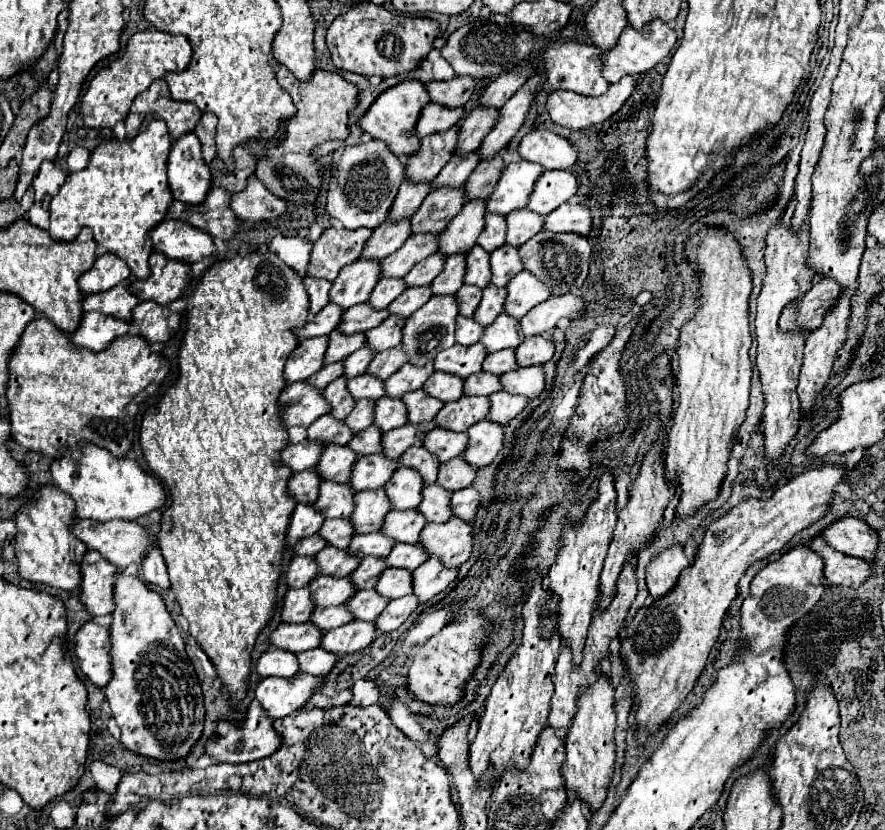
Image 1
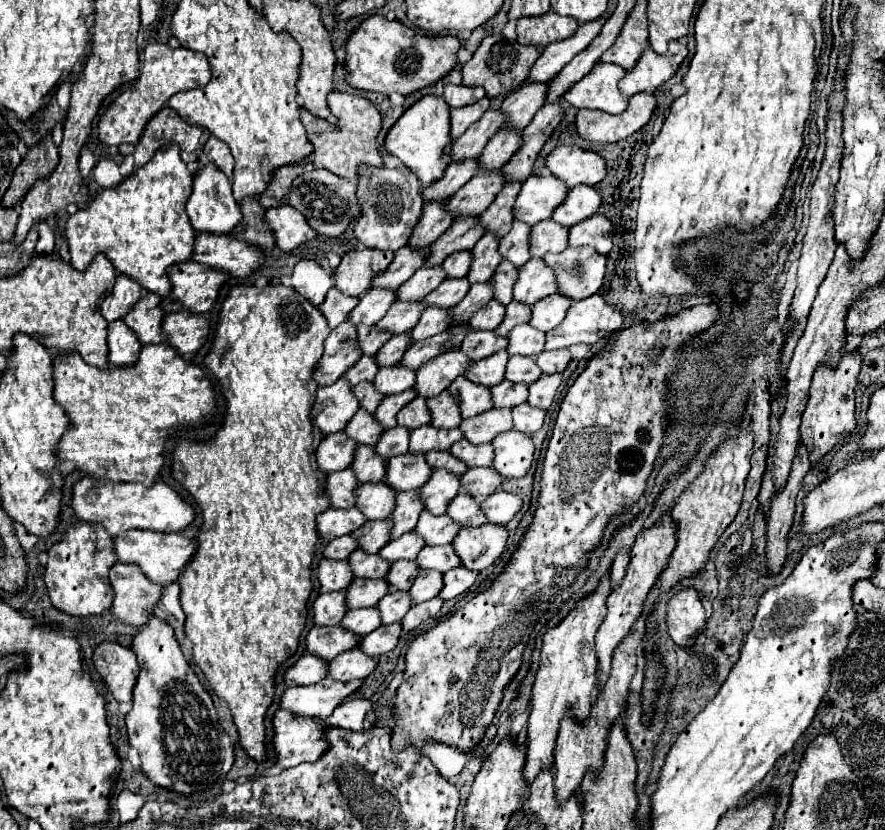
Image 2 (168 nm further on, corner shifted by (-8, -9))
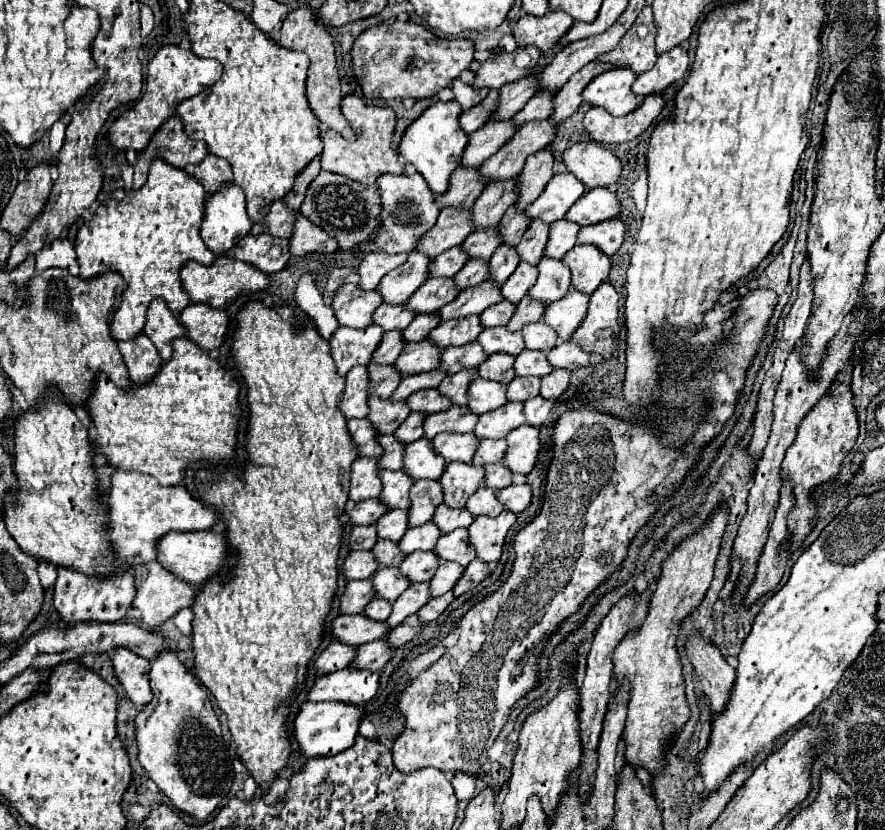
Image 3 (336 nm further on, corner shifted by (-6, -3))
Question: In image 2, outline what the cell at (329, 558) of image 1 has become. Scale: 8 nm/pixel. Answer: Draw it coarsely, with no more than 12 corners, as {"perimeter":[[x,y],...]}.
{"perimeter":[[355,550],[347,562],[355,578],[383,578],[391,566]]}

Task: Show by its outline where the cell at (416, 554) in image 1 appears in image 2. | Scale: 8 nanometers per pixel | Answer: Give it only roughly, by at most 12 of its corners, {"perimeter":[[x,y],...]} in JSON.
{"perimeter":[[451,544],[425,546],[417,554],[421,570],[459,566]]}

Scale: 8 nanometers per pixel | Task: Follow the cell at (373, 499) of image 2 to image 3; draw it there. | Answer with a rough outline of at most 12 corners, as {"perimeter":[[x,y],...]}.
{"perimeter":[[381,470],[387,508],[409,508],[415,480],[403,470]]}

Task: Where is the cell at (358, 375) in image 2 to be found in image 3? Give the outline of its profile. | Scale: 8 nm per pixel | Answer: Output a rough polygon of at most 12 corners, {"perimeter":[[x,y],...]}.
{"perimeter":[[403,330],[385,332],[373,362],[393,364],[405,346]]}

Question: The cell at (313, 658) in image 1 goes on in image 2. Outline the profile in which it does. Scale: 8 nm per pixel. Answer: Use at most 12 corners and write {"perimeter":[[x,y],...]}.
{"perimeter":[[357,648],[327,662],[327,676],[341,682],[367,678],[375,660]]}

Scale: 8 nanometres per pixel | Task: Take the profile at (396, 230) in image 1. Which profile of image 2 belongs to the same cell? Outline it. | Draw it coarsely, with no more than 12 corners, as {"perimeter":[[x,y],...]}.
{"perimeter":[[443,202],[423,206],[423,216],[407,240],[411,248],[435,242],[453,222]]}

